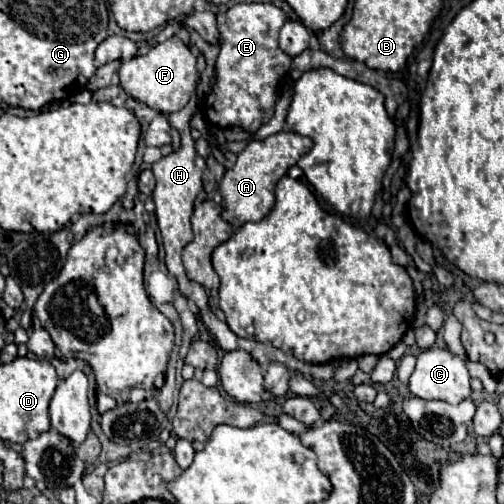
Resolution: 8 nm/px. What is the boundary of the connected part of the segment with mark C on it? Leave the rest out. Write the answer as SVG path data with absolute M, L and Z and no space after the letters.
M425 349L421 351L421 355L417 357L417 367L409 379L409 391L415 397L421 399L441 399L447 403L459 403L463 399L471 397L471 387L469 387L469 371L467 371L467 363L453 355L449 349Z

